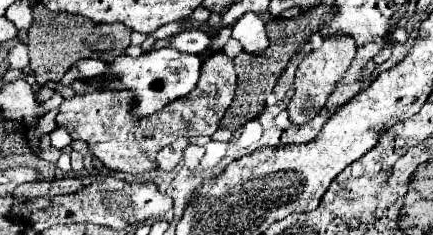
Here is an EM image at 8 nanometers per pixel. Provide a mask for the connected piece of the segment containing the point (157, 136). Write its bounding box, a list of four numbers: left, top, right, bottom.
[57,53,235,175]

